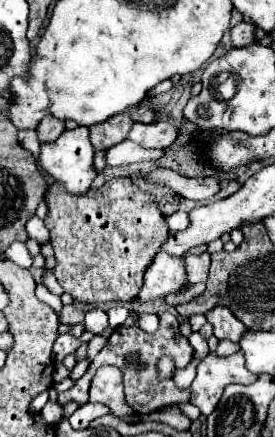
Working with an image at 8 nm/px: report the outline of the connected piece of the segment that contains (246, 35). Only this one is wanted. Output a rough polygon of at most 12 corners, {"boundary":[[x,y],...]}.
{"boundary":[[238,23],[232,29],[234,47],[256,41],[252,23]]}

